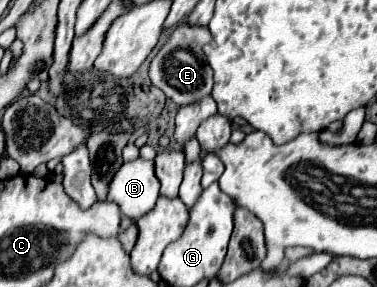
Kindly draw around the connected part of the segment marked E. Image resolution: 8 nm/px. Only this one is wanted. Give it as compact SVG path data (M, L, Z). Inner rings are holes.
M180 24L180 26L176 26L172 30L166 44L162 44L160 50L152 56L150 68L148 68L150 82L156 88L160 88L166 94L166 98L170 98L174 104L186 106L186 104L198 102L200 98L204 98L204 96L208 96L212 92L212 86L214 86L212 74L214 72L206 64L206 56L202 52L202 46L206 42L210 42L210 40L212 40L212 36L210 36L208 28Z

